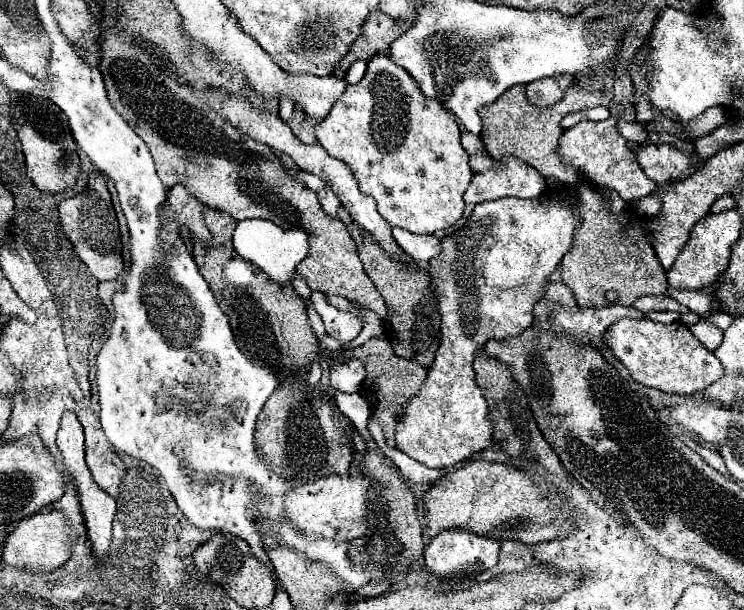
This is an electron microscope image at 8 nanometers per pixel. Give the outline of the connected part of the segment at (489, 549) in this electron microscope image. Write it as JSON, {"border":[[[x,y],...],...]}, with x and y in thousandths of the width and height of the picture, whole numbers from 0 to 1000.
{"border":[[[597,867],[591,870],[583,884],[578,884],[578,890],[570,900],[570,913],[573,913],[573,933],[578,939],[589,939],[589,943],[610,943],[610,946],[621,946],[624,943],[640,943],[651,933],[659,933],[669,923],[669,907],[672,907],[672,887],[661,884],[661,880],[651,880],[626,867]]]}

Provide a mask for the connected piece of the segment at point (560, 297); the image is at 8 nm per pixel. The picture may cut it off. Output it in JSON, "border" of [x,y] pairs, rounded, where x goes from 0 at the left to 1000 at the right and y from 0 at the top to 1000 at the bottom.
{"border":[[[737,464],[731,487],[723,493],[723,500],[718,507],[718,520],[731,516],[737,510],[739,497],[755,497],[761,503],[774,503],[772,484],[769,484],[769,477],[758,464]]]}

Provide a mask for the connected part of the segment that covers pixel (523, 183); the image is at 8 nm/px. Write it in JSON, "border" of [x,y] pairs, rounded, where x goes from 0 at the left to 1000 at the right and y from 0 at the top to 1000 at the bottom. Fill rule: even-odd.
{"border":[[[677,254],[664,264],[664,274],[653,284],[634,287],[632,307],[624,316],[626,333],[664,330],[672,323],[702,323],[715,326],[728,320],[734,293],[704,264],[691,254]]]}

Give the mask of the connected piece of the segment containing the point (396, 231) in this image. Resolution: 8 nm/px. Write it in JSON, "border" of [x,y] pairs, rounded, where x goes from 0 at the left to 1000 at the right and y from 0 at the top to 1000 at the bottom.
{"border":[[[530,372],[527,389],[543,408],[543,415],[548,415],[556,428],[565,428],[565,431],[575,431],[578,425],[594,415],[591,392],[586,385],[556,385],[556,382],[548,382],[546,375]]]}

